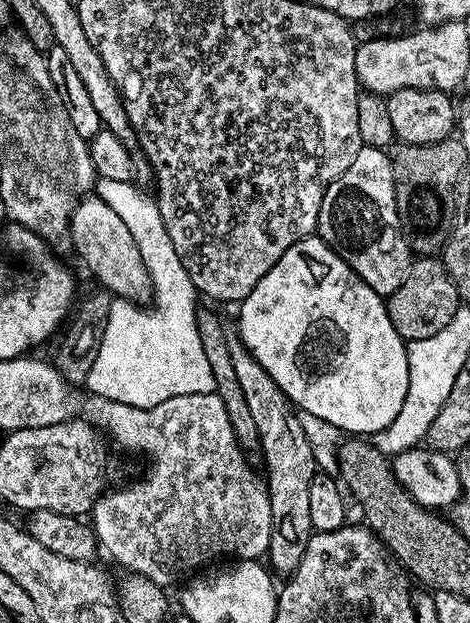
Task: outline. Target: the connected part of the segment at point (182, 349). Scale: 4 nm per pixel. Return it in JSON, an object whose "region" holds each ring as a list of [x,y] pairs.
{"region":[[[98,178],[95,183],[95,191],[100,198],[104,199],[107,205],[111,205],[115,209],[115,213],[119,213],[123,217],[123,225],[127,225],[127,229],[131,229],[131,237],[135,237],[135,241],[139,245],[139,253],[143,253],[143,261],[149,270],[149,279],[153,283],[153,298],[149,306],[132,303],[129,299],[114,298],[110,307],[110,315],[106,321],[106,331],[103,333],[102,343],[98,346],[98,357],[95,358],[95,363],[91,366],[87,383],[90,388],[103,389],[104,395],[111,401],[119,401],[123,405],[131,405],[132,407],[154,407],[171,397],[190,395],[191,393],[214,393],[217,386],[215,385],[215,377],[211,373],[211,365],[207,361],[207,356],[203,354],[203,341],[199,337],[199,329],[197,328],[197,312],[199,310],[197,299],[199,300],[199,292],[194,289],[187,269],[183,269],[183,261],[179,261],[179,253],[175,253],[175,245],[171,245],[171,237],[167,237],[167,229],[163,225],[163,217],[159,213],[154,200],[152,198],[145,199],[144,193],[137,191],[136,185],[138,186],[133,181],[113,181]]]}

